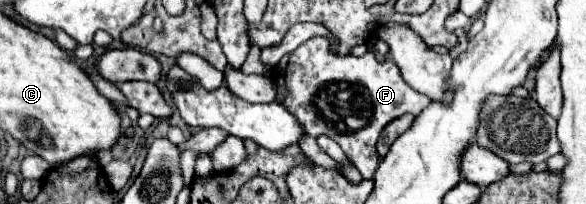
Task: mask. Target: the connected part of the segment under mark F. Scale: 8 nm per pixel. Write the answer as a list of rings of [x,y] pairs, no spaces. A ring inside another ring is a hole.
[[[314,36],[290,52],[274,70],[274,80],[278,88],[276,102],[286,106],[306,134],[326,134],[336,140],[364,178],[372,178],[378,168],[376,142],[386,124],[406,112],[416,116],[432,102],[402,80],[390,58],[378,62],[370,50],[364,56],[340,56],[330,50],[324,36]]]

